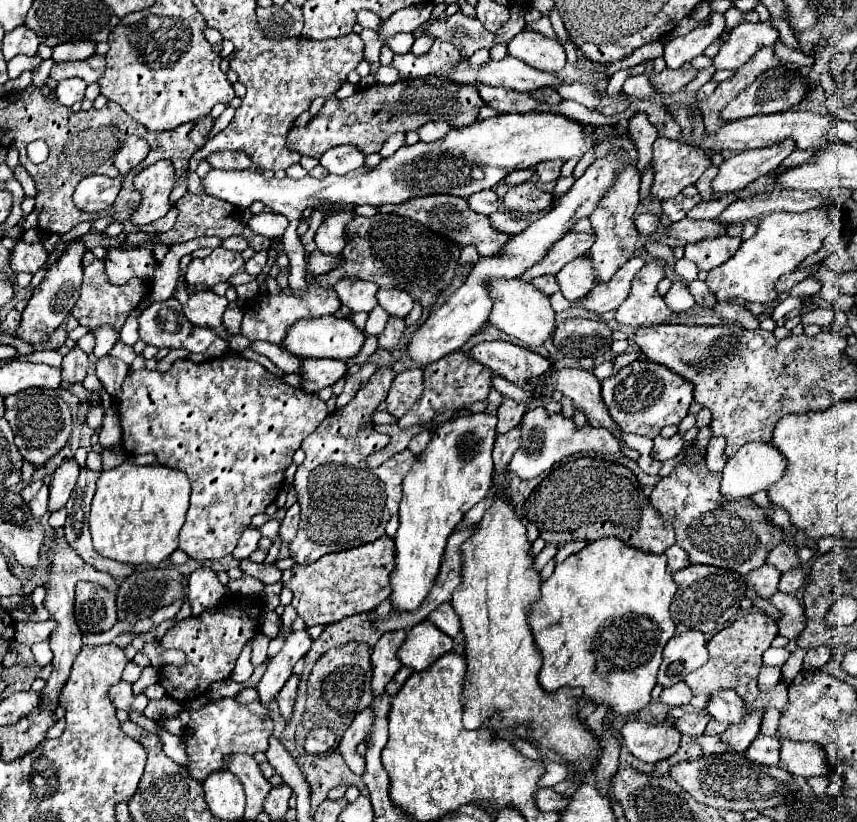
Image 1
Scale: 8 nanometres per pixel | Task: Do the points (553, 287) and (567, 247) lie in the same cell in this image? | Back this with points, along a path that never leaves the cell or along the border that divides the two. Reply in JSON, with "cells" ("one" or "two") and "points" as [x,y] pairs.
{"cells":"two","points":[[530,282],[535,277],[541,275],[556,275]]}

